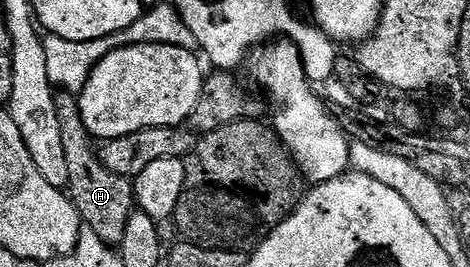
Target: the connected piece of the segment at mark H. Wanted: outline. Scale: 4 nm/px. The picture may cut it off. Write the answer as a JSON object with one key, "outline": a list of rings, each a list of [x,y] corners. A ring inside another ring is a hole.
{"outline":[[[56,92],[55,111],[61,123],[61,143],[65,147],[65,163],[69,163],[69,183],[66,192],[77,207],[84,226],[92,229],[110,246],[118,247],[125,239],[125,225],[136,208],[135,187],[126,177],[119,177],[101,163],[93,138],[83,125],[79,103],[74,93]]]}

